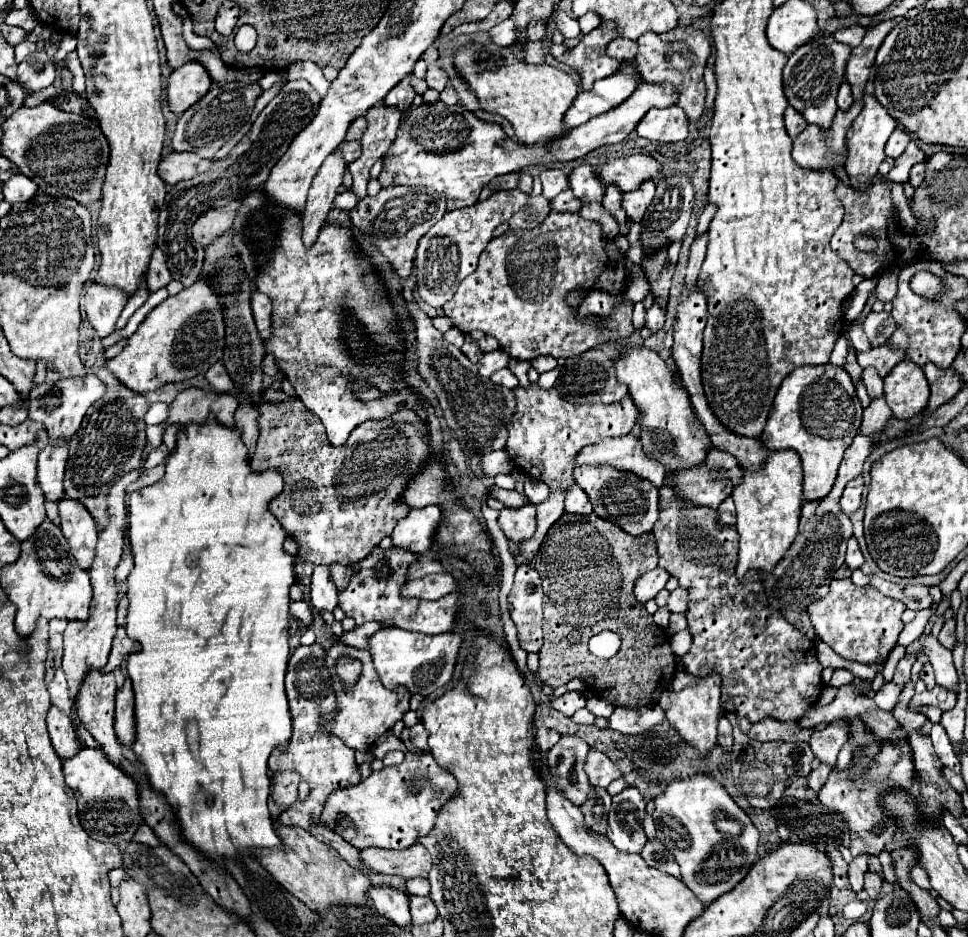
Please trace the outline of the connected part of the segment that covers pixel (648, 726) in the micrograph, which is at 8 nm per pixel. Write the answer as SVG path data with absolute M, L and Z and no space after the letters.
M659 705L657 707L637 707L637 709L615 707L613 715L609 717L609 727L619 733L639 735L645 731L651 731L663 719L665 719L665 713L663 709L659 709Z

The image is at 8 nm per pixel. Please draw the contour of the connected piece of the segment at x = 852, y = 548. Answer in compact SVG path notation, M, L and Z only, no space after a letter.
M851 537L849 539L849 543L847 543L847 565L849 565L849 569L859 569L861 565L863 565L863 553L861 553L861 549L859 549L859 543L857 543L857 539L855 537Z

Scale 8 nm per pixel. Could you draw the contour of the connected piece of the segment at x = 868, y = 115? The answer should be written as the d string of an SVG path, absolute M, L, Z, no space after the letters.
M865 95L865 107L863 111L857 115L857 119L853 121L849 133L847 133L847 159L845 159L845 171L851 179L851 187L855 191L867 191L873 177L877 175L877 169L879 165L883 163L885 159L885 143L889 139L889 135L897 129L897 121L887 113L887 109L871 95Z

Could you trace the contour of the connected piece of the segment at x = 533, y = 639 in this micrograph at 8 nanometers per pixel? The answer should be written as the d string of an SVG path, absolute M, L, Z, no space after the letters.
M519 565L509 593L511 619L519 633L519 643L527 653L539 653L543 645L543 591L541 577L529 565Z

